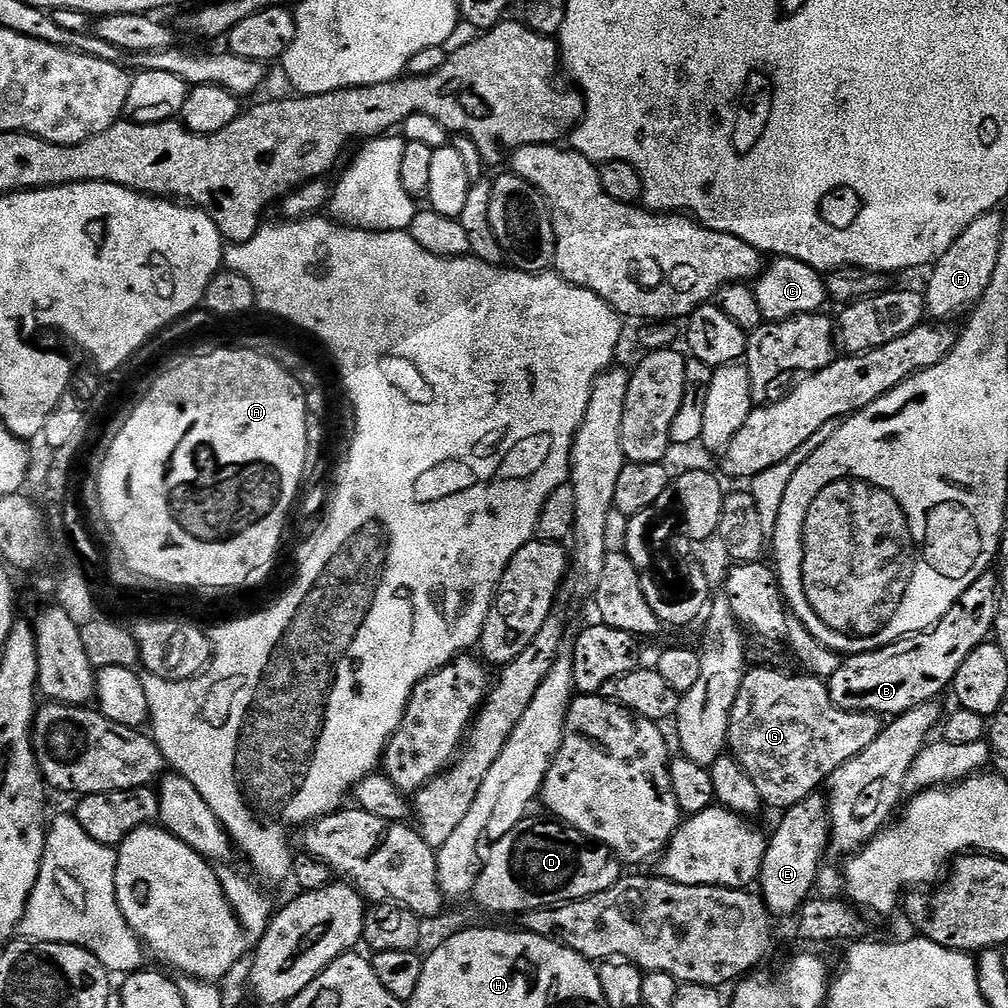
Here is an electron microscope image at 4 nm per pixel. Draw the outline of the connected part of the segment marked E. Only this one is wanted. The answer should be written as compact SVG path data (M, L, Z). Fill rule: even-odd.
M813 794L783 813L780 825L773 830L762 862L758 889L764 895L763 907L773 917L790 918L813 895L820 859L830 848L830 817L823 795ZM812 892L812 893L811 893ZM772 912L773 913L772 913Z

